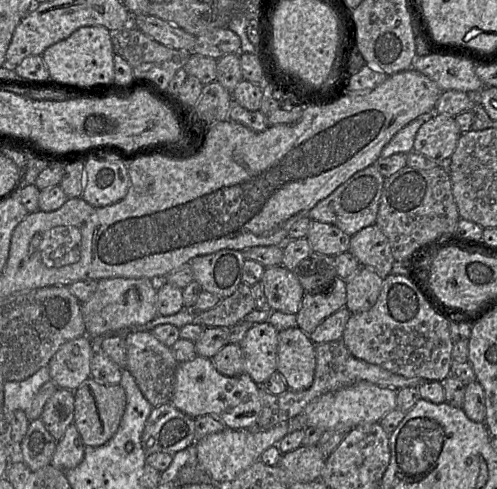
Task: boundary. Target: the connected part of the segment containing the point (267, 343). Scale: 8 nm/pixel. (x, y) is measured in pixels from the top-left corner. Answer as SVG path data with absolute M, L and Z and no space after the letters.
M269 322L253 324L239 345L245 360L245 373L258 385L278 371L278 331Z

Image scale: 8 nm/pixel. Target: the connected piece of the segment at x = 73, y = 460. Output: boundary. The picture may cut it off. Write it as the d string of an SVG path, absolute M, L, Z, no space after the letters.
M72 423L66 429L63 438L57 442L51 464L59 470L67 472L82 462L85 448L76 425Z

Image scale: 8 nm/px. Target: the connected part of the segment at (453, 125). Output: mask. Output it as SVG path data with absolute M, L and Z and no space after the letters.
M433 112L432 117L417 131L413 151L434 160L438 165L446 165L461 134L455 116Z

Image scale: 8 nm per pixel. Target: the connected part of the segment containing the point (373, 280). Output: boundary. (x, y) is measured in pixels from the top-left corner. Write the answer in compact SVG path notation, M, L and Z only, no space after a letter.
M361 266L346 281L346 308L351 313L370 310L376 303L383 284L382 277L371 268Z

